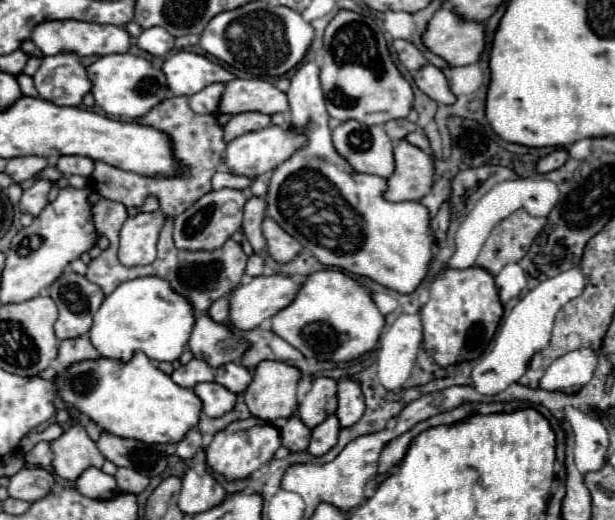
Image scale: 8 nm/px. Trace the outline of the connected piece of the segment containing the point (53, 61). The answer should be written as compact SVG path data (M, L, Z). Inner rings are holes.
M73 53L43 57L41 67L33 75L39 97L55 105L79 105L83 95L91 89L85 75L81 59ZM61 89L63 95L57 97L55 91Z

